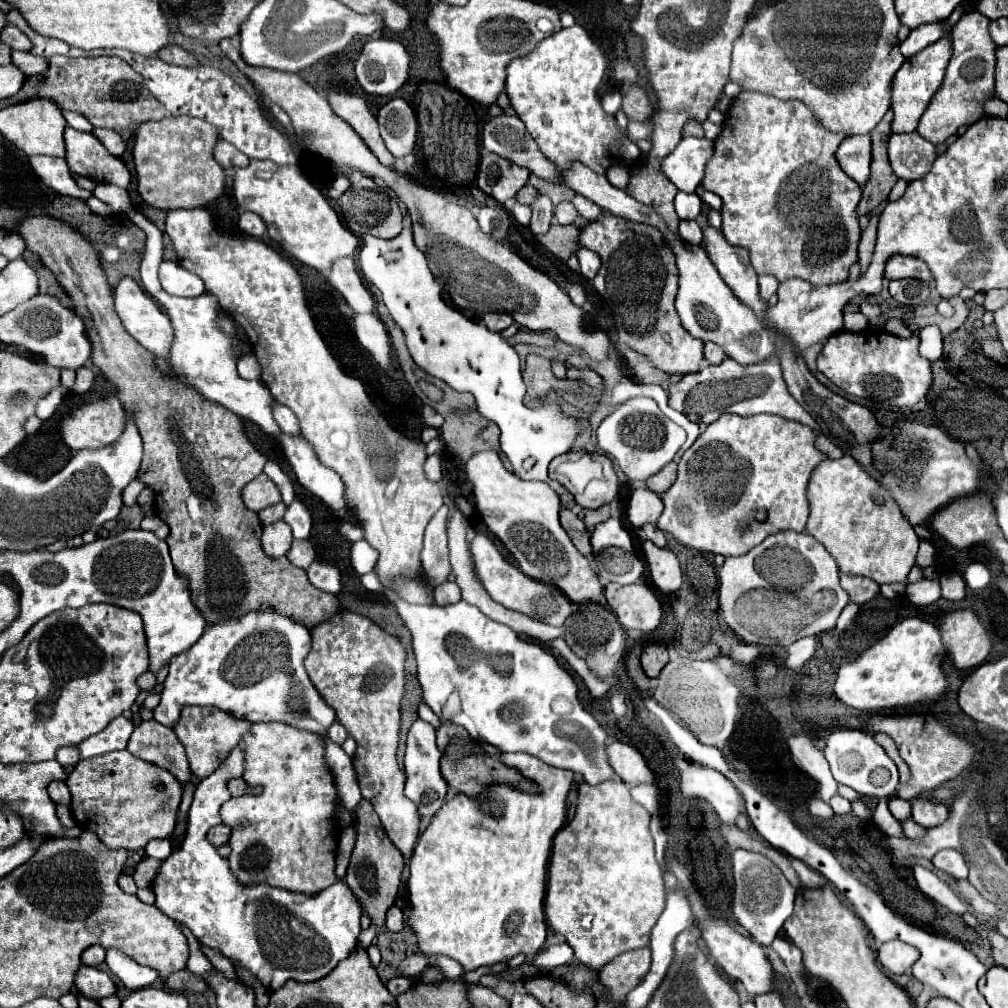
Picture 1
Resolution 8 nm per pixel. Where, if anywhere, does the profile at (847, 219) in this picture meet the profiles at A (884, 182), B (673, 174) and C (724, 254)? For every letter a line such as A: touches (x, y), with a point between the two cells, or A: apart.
A: touches (858, 202)
B: touches (708, 162)
C: touches (742, 247)

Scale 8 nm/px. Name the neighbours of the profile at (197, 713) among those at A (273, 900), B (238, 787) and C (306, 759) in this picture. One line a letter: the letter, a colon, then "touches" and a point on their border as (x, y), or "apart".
A: touches (220, 762)
B: apart
C: touches (245, 733)

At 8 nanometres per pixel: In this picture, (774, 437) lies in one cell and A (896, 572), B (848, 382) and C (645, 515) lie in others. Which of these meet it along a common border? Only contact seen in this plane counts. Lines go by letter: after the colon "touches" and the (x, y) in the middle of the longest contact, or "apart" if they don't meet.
A: touches (806, 496)
B: apart
C: touches (662, 510)

